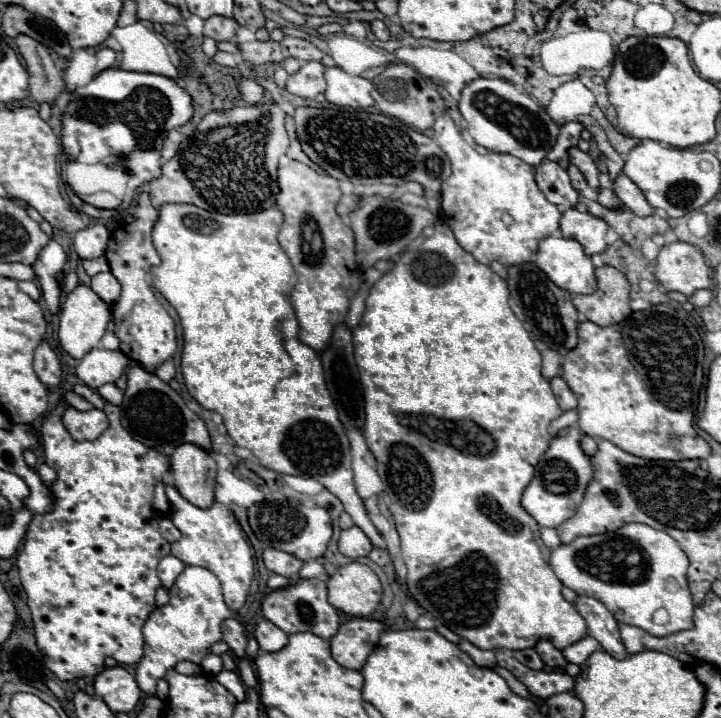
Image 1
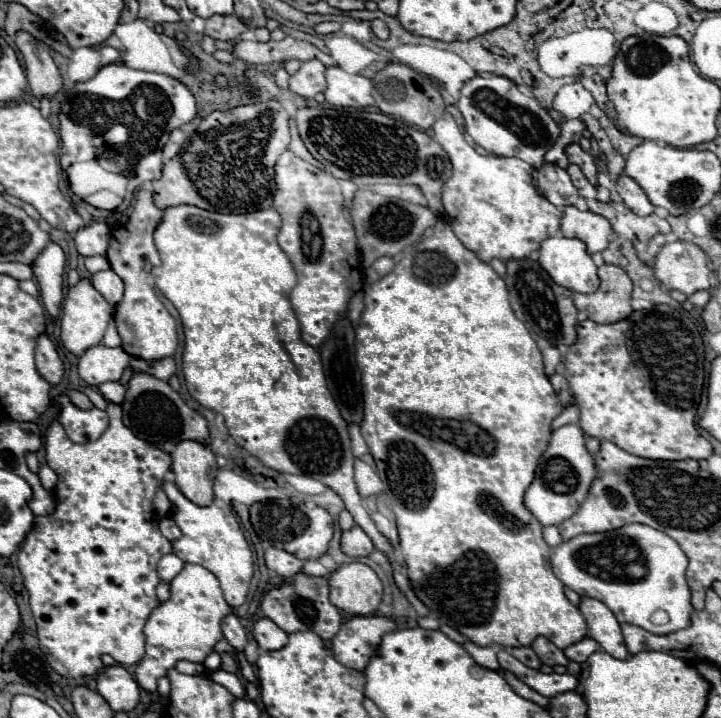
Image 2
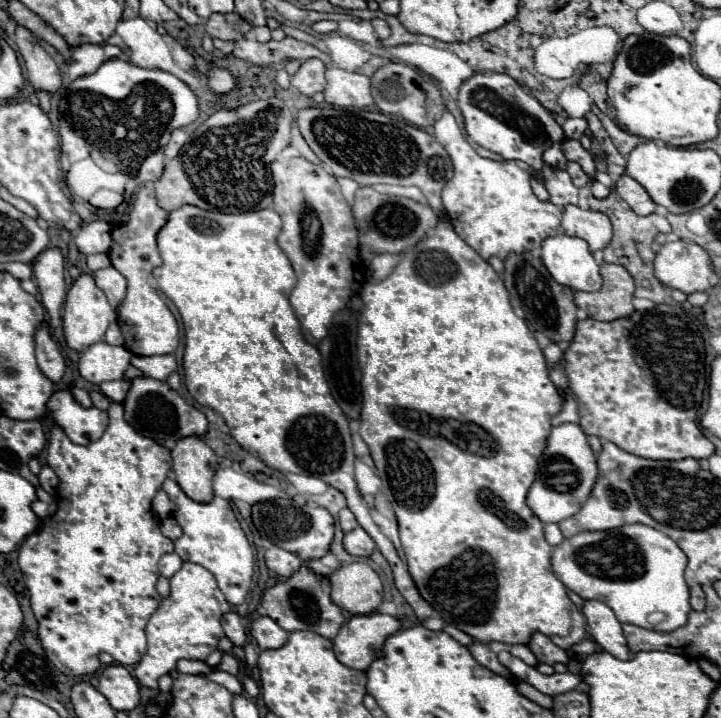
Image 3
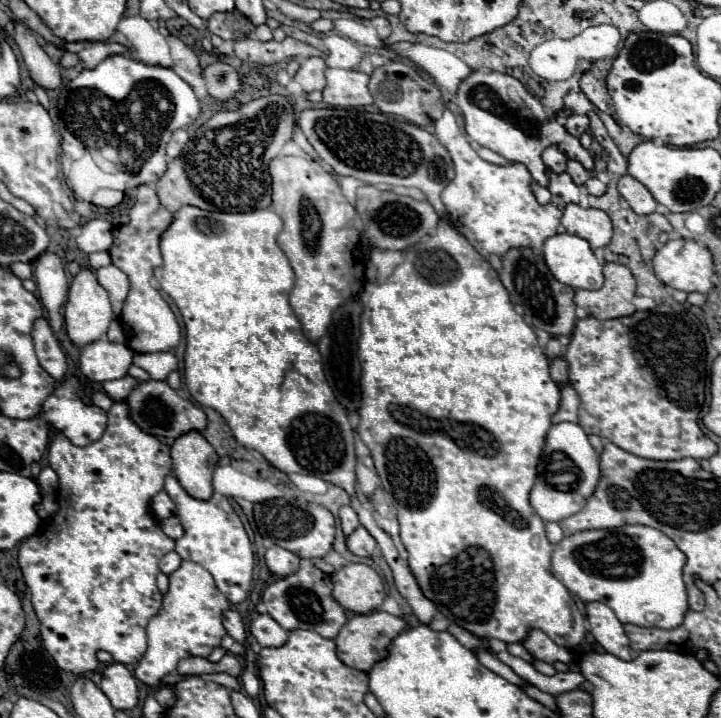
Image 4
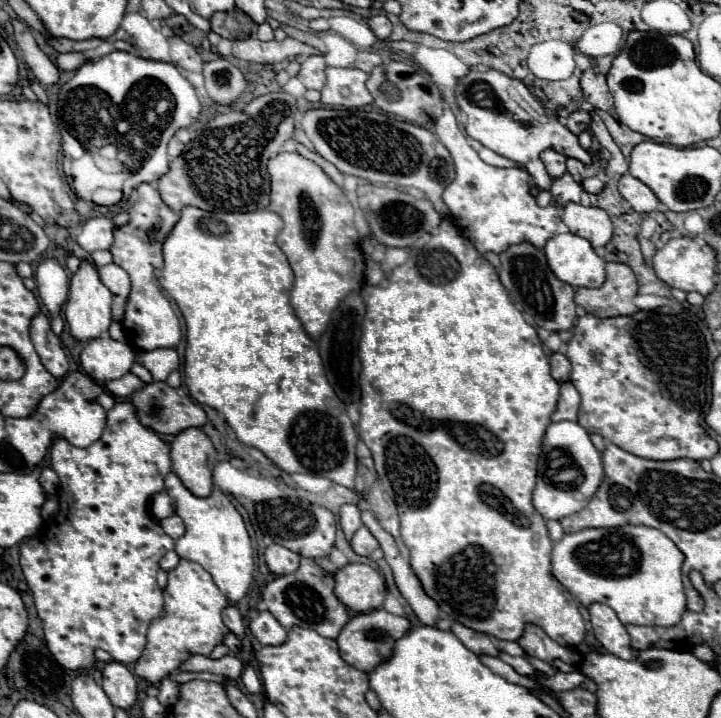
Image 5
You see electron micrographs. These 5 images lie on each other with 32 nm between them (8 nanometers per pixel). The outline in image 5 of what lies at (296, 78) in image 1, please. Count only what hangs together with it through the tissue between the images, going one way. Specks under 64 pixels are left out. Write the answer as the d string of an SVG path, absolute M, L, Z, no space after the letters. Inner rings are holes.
M308 56L302 60L302 68L298 72L298 80L308 88L308 90L322 90L326 84L326 62L322 56Z

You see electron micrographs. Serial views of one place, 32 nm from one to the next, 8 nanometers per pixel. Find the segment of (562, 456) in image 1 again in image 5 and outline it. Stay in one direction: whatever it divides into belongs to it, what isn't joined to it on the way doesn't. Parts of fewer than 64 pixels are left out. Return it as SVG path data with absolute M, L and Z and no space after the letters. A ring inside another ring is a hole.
M552 422L546 430L538 460L538 480L532 490L532 504L544 520L562 520L576 514L596 494L604 478L602 456L592 446L588 432L578 422Z

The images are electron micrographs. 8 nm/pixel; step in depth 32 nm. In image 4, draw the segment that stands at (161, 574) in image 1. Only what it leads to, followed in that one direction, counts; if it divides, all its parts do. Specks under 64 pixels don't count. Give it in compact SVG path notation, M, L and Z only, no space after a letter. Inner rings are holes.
M168 552L162 560L160 560L160 570L166 574L166 576L170 576L176 568L180 568L180 556L176 554L176 552Z

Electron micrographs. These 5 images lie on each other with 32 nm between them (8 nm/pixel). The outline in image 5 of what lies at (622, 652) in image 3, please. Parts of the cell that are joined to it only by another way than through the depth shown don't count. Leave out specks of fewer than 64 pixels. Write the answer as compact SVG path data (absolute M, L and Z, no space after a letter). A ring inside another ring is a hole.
M590 604L588 612L590 612L592 632L594 632L596 640L604 646L604 650L622 660L630 660L630 656L632 656L630 636L626 632L624 624L618 620L616 612L612 608L608 608L606 604Z

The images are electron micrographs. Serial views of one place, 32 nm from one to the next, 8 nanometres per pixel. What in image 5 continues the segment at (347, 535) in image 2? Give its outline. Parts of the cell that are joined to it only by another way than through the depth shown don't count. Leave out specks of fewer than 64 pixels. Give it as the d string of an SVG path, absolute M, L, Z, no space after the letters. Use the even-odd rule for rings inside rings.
M358 528L350 540L350 546L360 556L370 556L378 548L378 540L368 532L368 528Z

